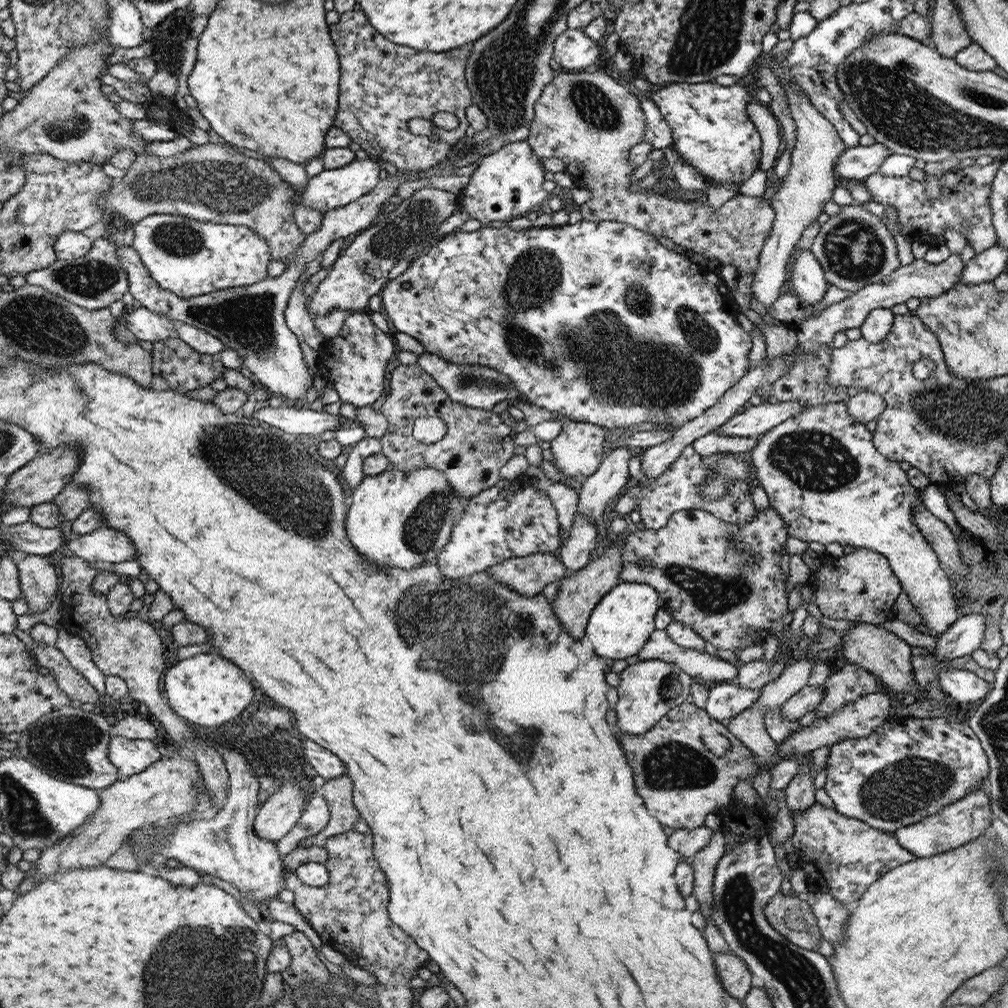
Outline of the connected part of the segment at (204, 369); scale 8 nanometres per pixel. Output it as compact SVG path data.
M178 336L154 342L148 347L151 349L154 374L164 378L166 384L172 389L184 391L206 388L210 382L223 378L225 373L225 367L219 357L199 353Z

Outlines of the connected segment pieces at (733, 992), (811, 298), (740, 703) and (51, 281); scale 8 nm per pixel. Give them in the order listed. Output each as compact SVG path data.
M716 953L713 961L716 963L718 977L722 980L722 987L726 988L732 998L744 1001L756 983L753 972L741 958L732 953Z
M811 249L798 251L791 262L789 282L792 292L807 303L821 302L828 289L827 280Z
M715 683L710 686L706 702L706 713L718 722L728 720L750 707L761 695L761 688L750 690L736 683Z
M96 238L94 245L84 255L75 259L57 259L48 268L25 274L28 284L44 287L52 294L60 295L88 310L109 307L112 302L122 299L129 292L129 278L123 264L116 258L116 244L108 238Z

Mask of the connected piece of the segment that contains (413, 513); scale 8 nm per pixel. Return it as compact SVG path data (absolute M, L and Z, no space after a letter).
M394 468L378 474L365 476L351 491L347 535L357 551L378 570L401 568L412 570L426 561L437 558L452 536L456 522L464 516L469 502L453 491L446 476L436 468L422 468L414 472L400 472Z

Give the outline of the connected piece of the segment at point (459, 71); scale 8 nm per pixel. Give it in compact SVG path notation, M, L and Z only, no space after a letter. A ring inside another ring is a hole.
M358 7L343 12L332 20L334 24L330 26L330 30L334 30L334 46L338 46L341 63L338 122L333 122L333 127L341 128L351 138L351 142L360 144L361 149L372 158L390 162L397 170L423 170L445 160L449 156L451 146L465 138L468 130L469 120L466 120L466 115L467 109L473 104L473 94L465 77L465 66L468 64L466 58L470 56L470 52L466 48L452 52L418 52L408 46L398 46L386 40L385 36L368 22L365 11ZM436 112L452 112L459 118L459 127L446 130L433 124L433 133L438 136L438 140L410 131L409 120L424 118L432 121Z

